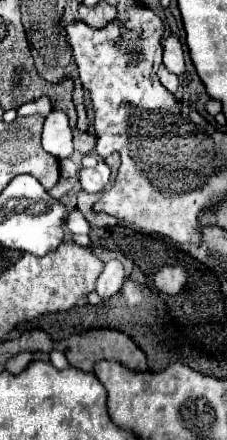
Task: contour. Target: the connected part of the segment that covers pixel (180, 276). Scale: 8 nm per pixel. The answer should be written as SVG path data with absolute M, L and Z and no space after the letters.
M168 267L168 269L160 269L154 275L154 285L168 293L168 295L180 295L186 291L188 285L188 273L182 267Z

